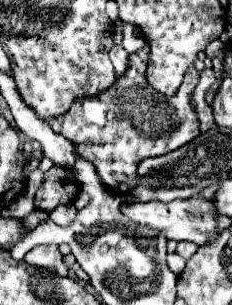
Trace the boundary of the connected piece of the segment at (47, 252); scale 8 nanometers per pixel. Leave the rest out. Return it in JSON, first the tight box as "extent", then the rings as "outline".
{"extent":[24,245,68,277],"outline":[[[38,245],[26,253],[24,261],[30,265],[36,265],[36,267],[54,267],[56,275],[60,275],[60,277],[68,275],[68,267],[64,265],[62,253],[58,251],[56,245]]]}

